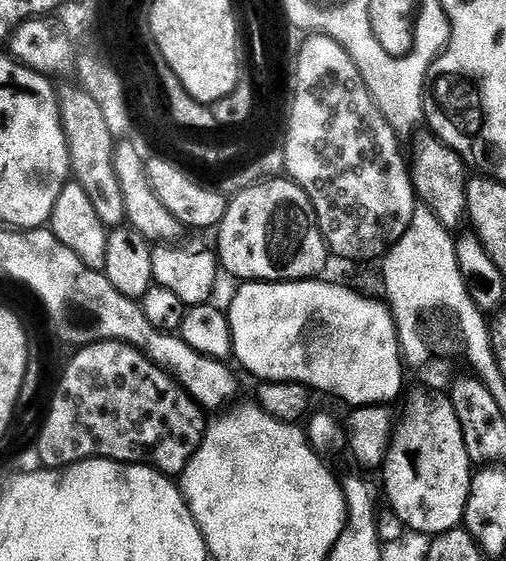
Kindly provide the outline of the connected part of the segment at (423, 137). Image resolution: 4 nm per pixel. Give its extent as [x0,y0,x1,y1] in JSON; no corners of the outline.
[410,131,468,230]

